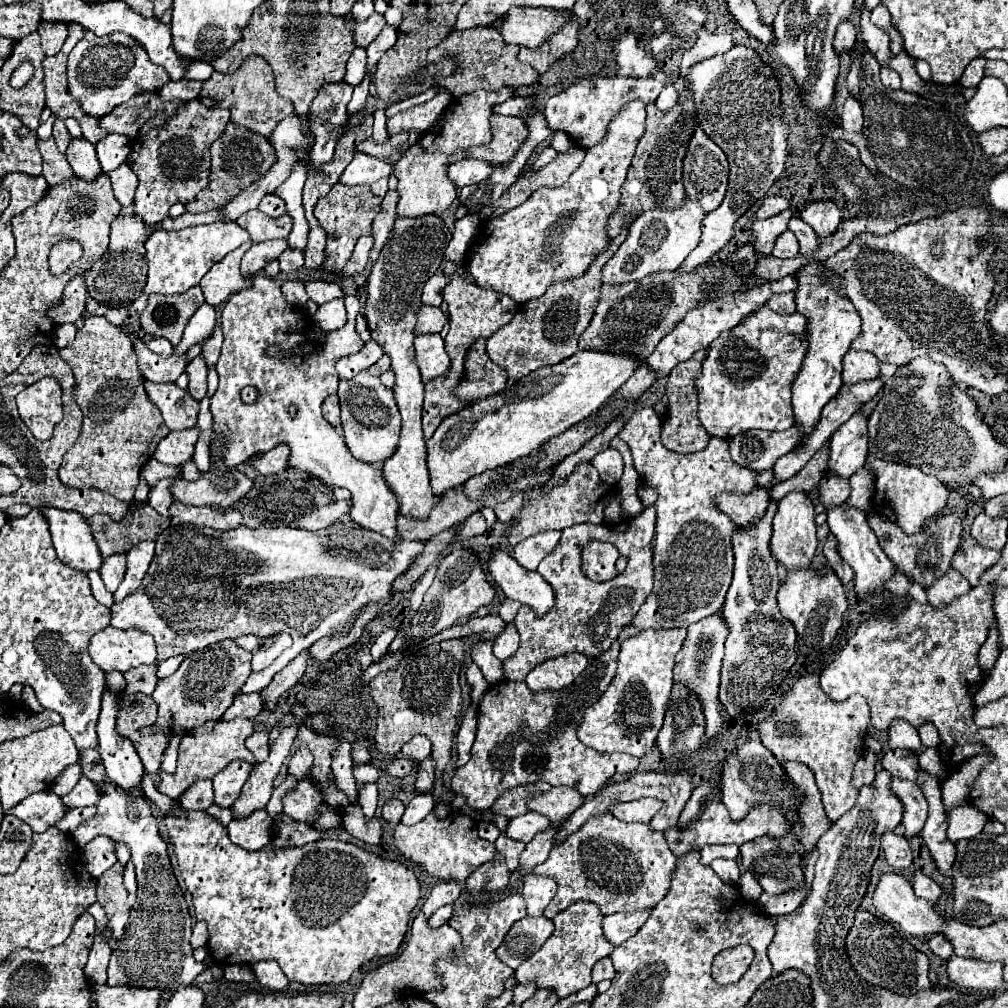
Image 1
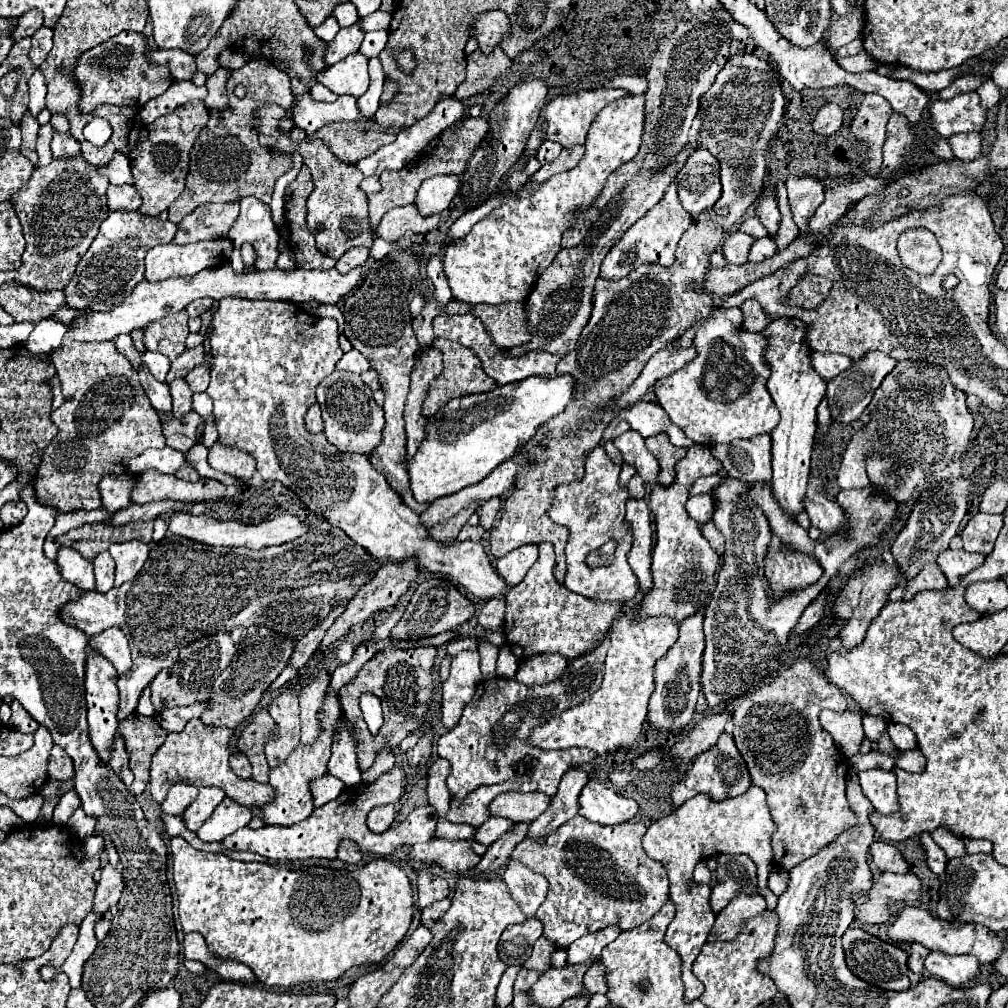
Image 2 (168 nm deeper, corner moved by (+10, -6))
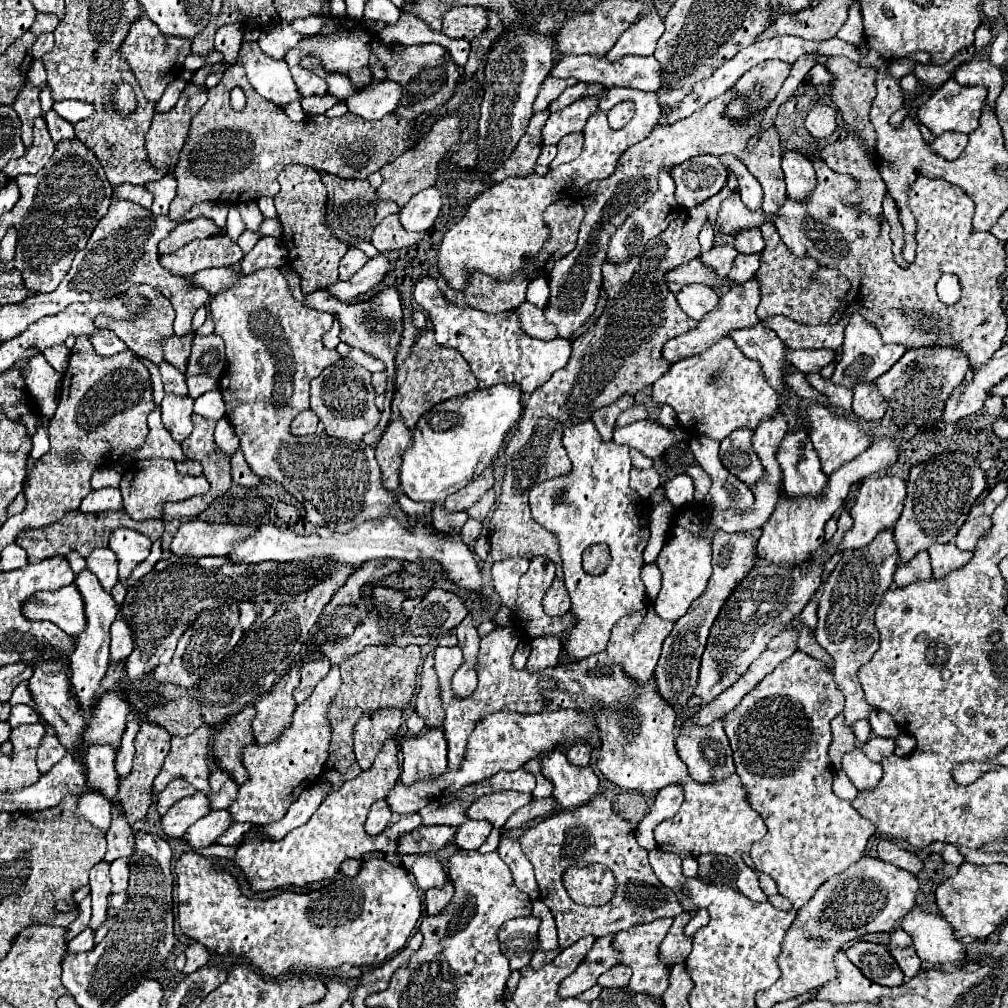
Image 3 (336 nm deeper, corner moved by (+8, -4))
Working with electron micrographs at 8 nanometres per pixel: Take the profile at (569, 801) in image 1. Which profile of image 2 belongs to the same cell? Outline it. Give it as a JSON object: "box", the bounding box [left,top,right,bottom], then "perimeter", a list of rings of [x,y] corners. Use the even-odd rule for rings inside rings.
{"box":[488,791,548,823],"perimeter":[[[506,791],[492,799],[488,811],[492,817],[504,817],[514,823],[532,823],[540,813],[548,809],[548,795],[544,793],[516,793]]]}

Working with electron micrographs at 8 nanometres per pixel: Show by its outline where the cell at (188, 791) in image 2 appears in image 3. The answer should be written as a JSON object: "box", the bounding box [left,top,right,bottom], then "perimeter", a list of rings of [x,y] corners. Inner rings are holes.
{"box":[156,779,196,815],"perimeter":[[[174,779],[174,781],[170,781],[170,785],[168,785],[162,793],[158,793],[156,809],[158,809],[160,815],[166,815],[166,811],[168,811],[176,801],[180,801],[182,797],[194,795],[194,793],[196,793],[196,789],[194,789],[190,783],[182,781],[182,779]]]}

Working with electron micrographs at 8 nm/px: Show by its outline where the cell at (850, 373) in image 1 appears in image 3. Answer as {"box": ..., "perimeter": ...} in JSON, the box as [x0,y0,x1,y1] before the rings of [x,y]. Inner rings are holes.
{"box":[788,349,836,373],"perimeter":[[[806,349],[806,351],[790,351],[788,361],[802,373],[820,373],[822,367],[836,361],[836,353],[832,349]]]}

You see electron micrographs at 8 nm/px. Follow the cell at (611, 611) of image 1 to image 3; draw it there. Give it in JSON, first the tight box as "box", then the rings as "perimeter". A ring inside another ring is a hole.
{"box":[514,557,574,645],"perimeter":[[[536,557],[532,563],[530,563],[530,569],[522,575],[520,579],[520,585],[518,585],[518,599],[516,599],[516,605],[518,605],[518,613],[514,617],[514,627],[520,629],[522,635],[526,635],[528,639],[534,639],[534,637],[542,637],[542,635],[554,635],[562,641],[562,645],[566,645],[566,639],[574,627],[574,615],[572,611],[564,613],[562,617],[550,617],[544,613],[542,609],[542,599],[548,591],[548,587],[552,585],[554,581],[554,563],[550,563],[550,559],[542,559]]]}

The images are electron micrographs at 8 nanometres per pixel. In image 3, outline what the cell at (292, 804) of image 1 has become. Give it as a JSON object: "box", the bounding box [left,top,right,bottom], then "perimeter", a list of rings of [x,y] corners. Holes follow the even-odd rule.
{"box":[154,725,214,793],"perimeter":[[[202,725],[186,737],[172,737],[172,749],[154,779],[154,793],[164,791],[176,777],[192,783],[198,791],[210,793],[212,737],[214,729],[210,725]]]}

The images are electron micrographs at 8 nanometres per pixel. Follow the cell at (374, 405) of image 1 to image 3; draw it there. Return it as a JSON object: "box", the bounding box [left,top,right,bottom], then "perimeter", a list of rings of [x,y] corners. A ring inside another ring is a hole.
{"box":[310,357,382,441],"perimeter":[[[342,357],[338,363],[326,367],[312,383],[310,383],[310,407],[324,423],[324,429],[330,437],[342,439],[342,441],[362,441],[366,433],[370,433],[382,413],[374,405],[374,389],[370,383],[370,371],[364,367],[358,367],[354,361]]]}

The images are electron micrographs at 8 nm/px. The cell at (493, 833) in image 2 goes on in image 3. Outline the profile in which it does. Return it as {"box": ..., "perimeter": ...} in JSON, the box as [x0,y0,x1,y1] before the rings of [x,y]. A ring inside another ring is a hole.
{"box":[454,819,492,851],"perimeter":[[[472,819],[472,821],[464,823],[462,827],[458,827],[454,845],[458,845],[460,849],[466,849],[466,851],[478,849],[486,841],[486,837],[490,835],[490,831],[492,831],[490,823],[486,823],[486,821],[474,821]]]}

